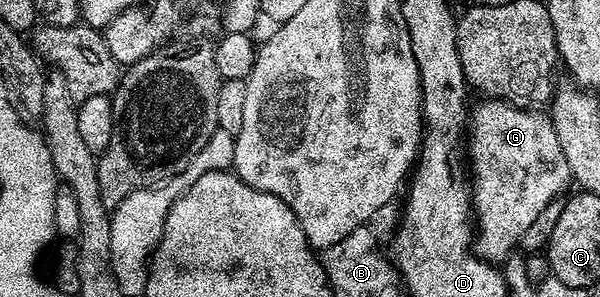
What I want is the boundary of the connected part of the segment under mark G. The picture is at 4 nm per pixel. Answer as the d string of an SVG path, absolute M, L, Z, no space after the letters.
M490 98L480 101L476 108L474 105L470 109L469 127L465 132L465 156L467 148L467 156L471 159L469 187L473 205L473 247L481 259L500 262L514 248L520 247L525 230L540 217L549 202L560 199L568 191L567 184L570 185L572 179L561 142L557 142L557 130L546 111L515 108L503 100Z

